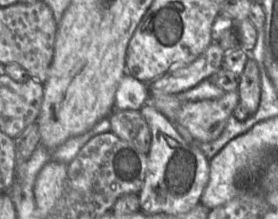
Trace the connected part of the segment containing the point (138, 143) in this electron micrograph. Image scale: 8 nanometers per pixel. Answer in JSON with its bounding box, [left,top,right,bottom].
[109,110,152,154]

